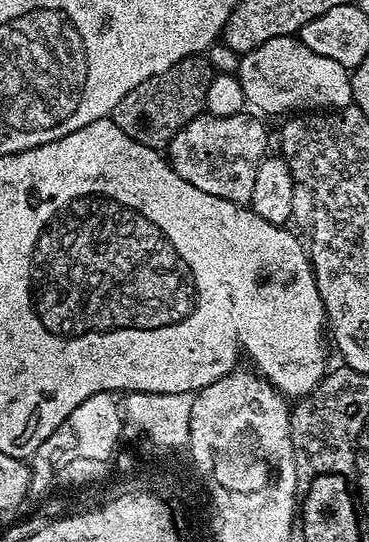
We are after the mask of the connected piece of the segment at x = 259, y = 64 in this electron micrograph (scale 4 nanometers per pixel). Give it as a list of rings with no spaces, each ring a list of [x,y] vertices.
[[[277,36],[240,58],[237,76],[246,102],[260,114],[281,115],[294,111],[338,111],[353,103],[350,70],[339,60],[315,53],[296,36]]]

